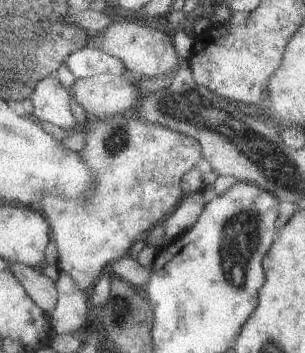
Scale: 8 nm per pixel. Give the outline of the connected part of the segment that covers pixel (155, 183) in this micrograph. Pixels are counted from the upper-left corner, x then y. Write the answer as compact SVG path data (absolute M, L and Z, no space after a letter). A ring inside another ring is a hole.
M130 114L110 116L95 123L94 128L86 132L85 150L79 153L99 176L99 186L96 185L94 196L87 202L43 195L39 205L40 211L50 222L51 233L60 254L57 267L72 276L86 295L89 295L96 280L110 270L114 261L127 256L139 238L144 237L155 224L165 222L178 208L185 196L183 177L204 158L202 144L198 140L167 127L131 118Z

